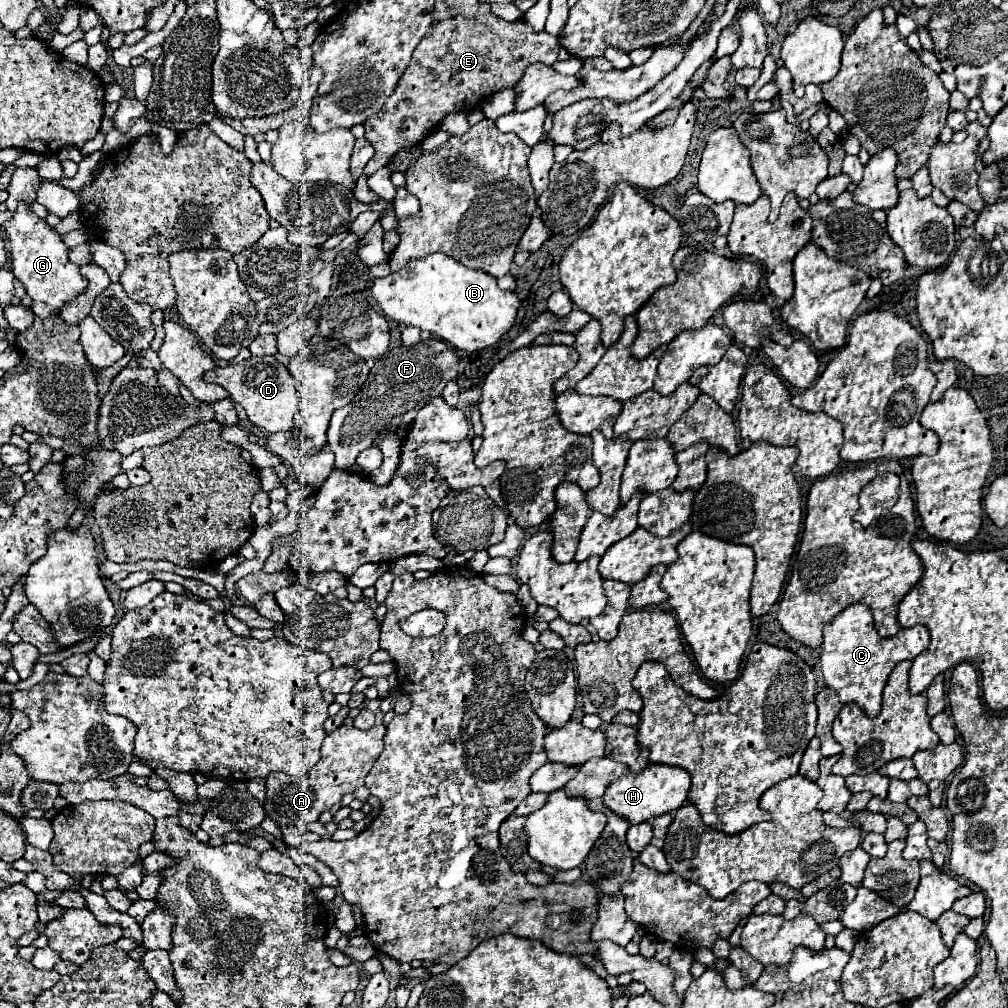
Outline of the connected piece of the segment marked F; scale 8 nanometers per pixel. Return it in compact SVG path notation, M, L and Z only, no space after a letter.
M441 339L419 341L413 347L393 345L383 359L377 359L369 371L369 379L363 383L355 399L337 409L331 417L327 431L327 447L335 456L334 467L341 470L353 466L357 455L371 447L381 429L393 429L409 425L417 411L427 405L427 401L441 397L443 387L455 381L459 375L459 357L449 343Z

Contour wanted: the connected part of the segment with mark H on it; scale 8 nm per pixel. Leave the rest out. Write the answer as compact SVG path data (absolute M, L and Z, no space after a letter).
M649 765L639 775L629 773L611 783L611 787L607 787L603 795L603 805L611 809L615 815L627 819L631 825L639 825L663 813L677 811L685 803L689 787L691 787L691 777L687 775L687 771L671 765Z

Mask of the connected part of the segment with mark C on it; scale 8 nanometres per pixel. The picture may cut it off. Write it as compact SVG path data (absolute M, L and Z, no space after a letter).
M851 605L841 611L823 631L821 669L829 689L833 689L843 703L857 703L867 717L877 717L881 711L881 695L887 679L897 663L913 661L925 647L929 647L929 631L925 625L901 629L895 637L883 639L873 623L873 615L863 605Z

